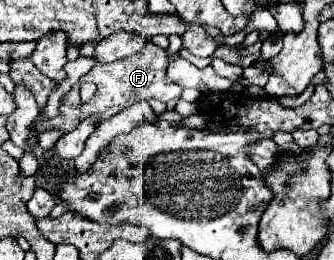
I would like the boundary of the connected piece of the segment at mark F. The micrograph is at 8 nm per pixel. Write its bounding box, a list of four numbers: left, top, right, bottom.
[36,40,182,133]

